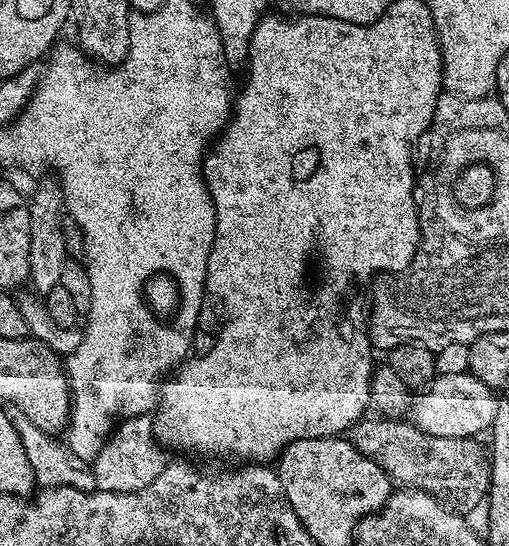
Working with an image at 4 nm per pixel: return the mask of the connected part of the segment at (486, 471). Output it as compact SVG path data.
M364 419L352 425L349 440L361 455L373 459L396 485L420 489L460 515L488 499L491 491L491 458L482 440L473 437L438 437L421 431L407 419Z

